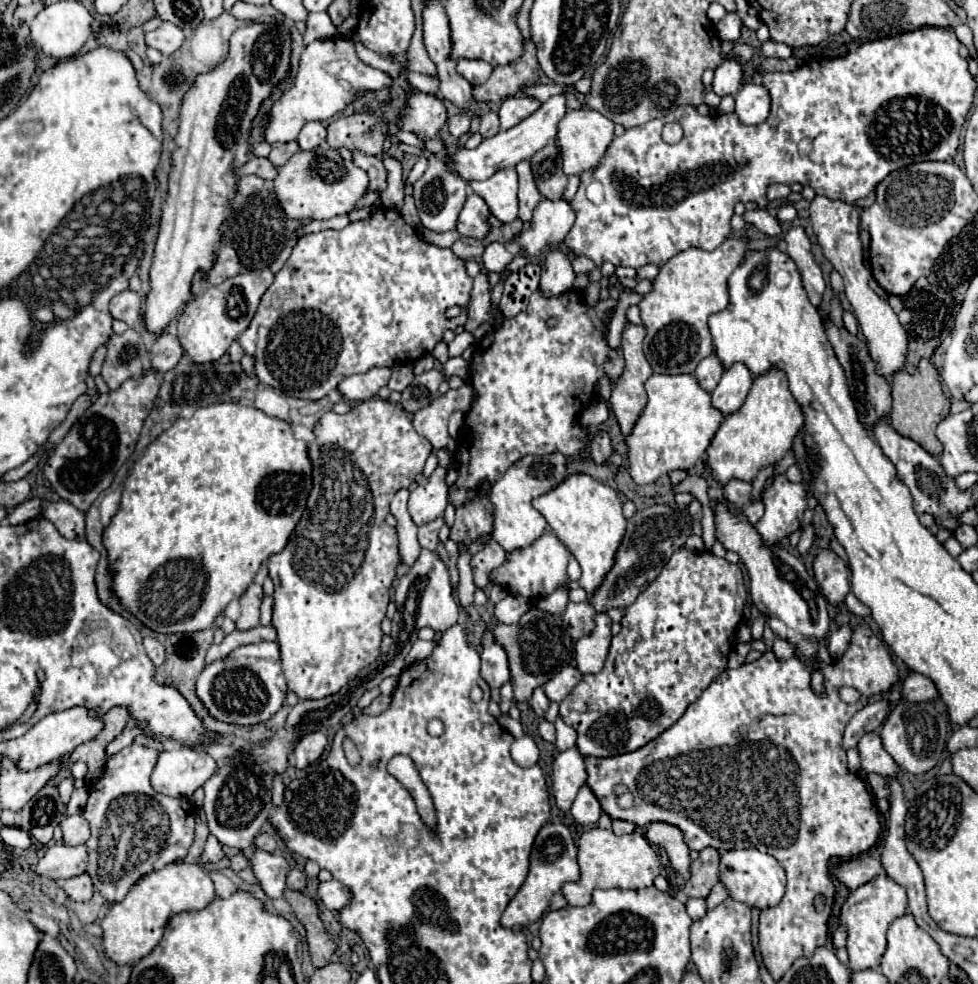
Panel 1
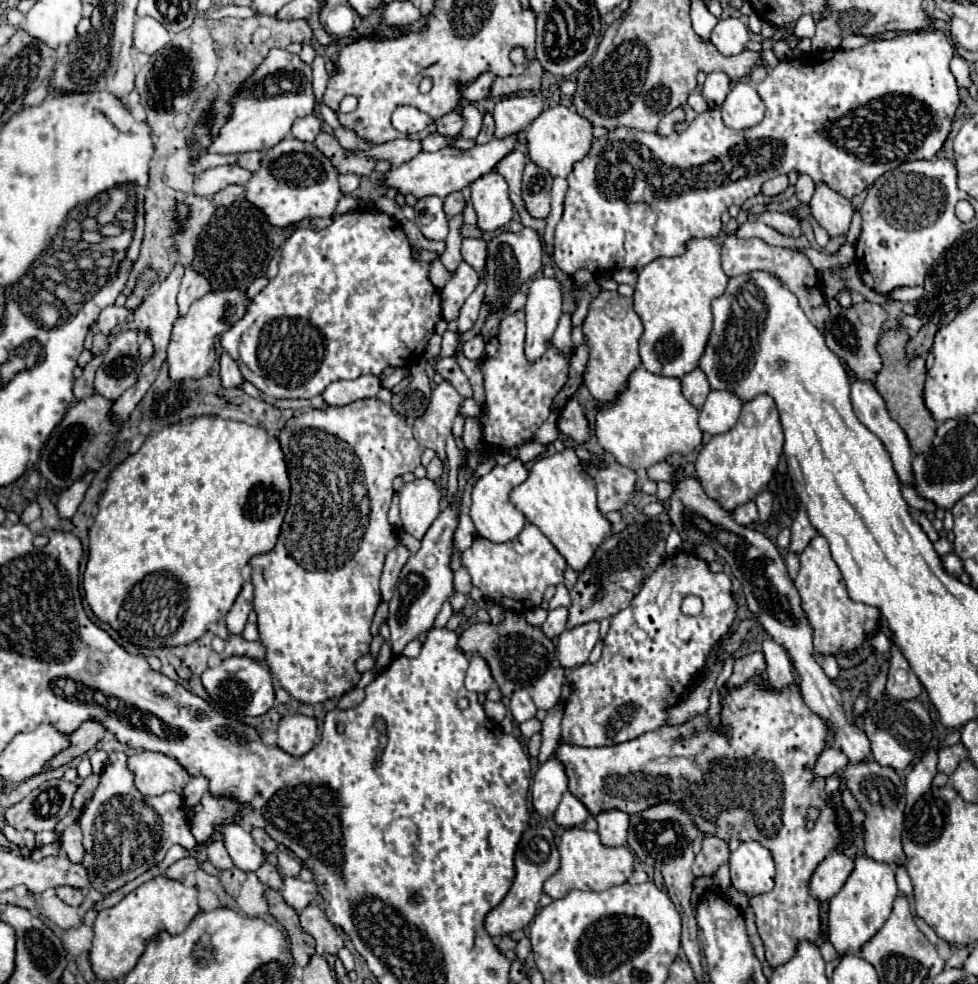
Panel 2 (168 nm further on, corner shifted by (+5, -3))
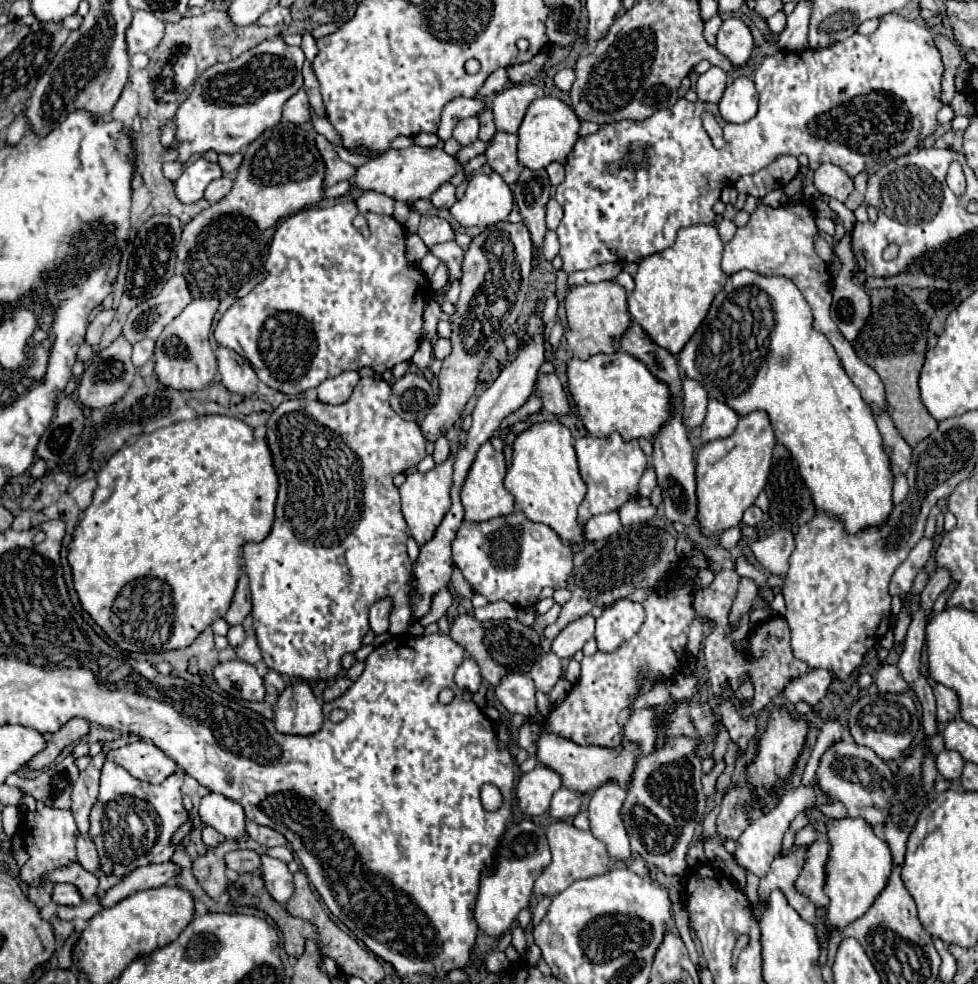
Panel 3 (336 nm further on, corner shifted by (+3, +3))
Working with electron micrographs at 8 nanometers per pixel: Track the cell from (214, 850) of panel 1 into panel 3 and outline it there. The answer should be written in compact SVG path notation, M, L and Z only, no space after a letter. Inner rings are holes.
M164 862L164 864L148 864L144 868L136 868L134 872L130 872L128 876L122 878L120 884L112 886L102 898L100 904L102 908L110 908L114 904L118 904L120 900L140 892L140 890L148 890L148 888L158 888L158 886L166 886L172 882L172 878L180 872L180 868L172 862Z

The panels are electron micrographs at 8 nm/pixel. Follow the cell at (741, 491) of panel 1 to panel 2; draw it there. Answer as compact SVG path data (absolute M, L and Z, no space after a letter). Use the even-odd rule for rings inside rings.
M750 500L750 502L746 502L746 504L738 506L738 508L734 508L732 514L734 514L734 520L738 524L742 524L742 526L752 526L758 520L758 510L756 510L754 500Z

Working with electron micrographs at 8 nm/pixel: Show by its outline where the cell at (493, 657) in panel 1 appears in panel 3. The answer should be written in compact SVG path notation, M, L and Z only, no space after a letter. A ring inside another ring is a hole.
M466 658L456 674L454 674L454 682L458 684L458 688L468 690L468 692L476 692L482 684L482 676L480 676L480 668L476 668L476 662L472 658Z

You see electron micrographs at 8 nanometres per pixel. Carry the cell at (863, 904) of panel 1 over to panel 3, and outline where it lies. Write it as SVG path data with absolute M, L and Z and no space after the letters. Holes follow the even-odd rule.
M840 818L840 820L830 820L828 822L828 840L830 840L830 854L826 862L826 882L824 882L824 892L830 898L828 904L828 920L834 928L842 930L848 926L852 920L860 918L872 900L880 894L880 888L888 882L888 872L892 870L892 854L888 852L888 844L874 832L874 828L864 820L864 818Z

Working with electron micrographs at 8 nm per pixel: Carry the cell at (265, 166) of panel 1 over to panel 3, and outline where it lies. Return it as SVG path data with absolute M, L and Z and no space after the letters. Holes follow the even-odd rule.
M198 158L194 164L184 168L182 176L174 182L174 194L184 204L198 202L204 196L206 186L220 176L222 172L218 164L210 164L204 158Z

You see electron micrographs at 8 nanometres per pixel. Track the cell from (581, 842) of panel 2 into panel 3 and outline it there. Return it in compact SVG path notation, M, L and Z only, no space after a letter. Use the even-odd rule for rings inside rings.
M552 822L546 828L546 838L552 852L552 862L544 868L544 872L534 882L534 894L536 896L556 896L564 888L568 888L572 882L582 878L592 878L608 872L612 868L612 860L600 840L594 838L592 832L582 832L574 828L570 822Z

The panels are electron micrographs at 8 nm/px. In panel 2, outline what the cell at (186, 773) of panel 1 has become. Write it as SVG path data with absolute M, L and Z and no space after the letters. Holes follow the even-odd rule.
M136 752L128 762L134 772L136 788L144 796L160 796L164 792L182 792L192 780L188 770L172 756L162 752Z

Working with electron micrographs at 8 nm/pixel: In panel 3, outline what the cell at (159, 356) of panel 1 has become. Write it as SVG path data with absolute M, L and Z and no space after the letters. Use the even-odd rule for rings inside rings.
M140 340L134 344L134 354L132 354L132 362L136 368L140 368L142 364L146 364L154 354L154 342L152 340Z

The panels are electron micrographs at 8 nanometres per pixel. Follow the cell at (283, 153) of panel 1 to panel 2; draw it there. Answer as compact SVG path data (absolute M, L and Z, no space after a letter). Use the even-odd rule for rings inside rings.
M256 150L256 152L246 152L246 154L240 154L238 164L240 164L242 168L248 168L250 172L256 172L256 170L260 168L262 156L264 156L264 152L260 152L260 150Z

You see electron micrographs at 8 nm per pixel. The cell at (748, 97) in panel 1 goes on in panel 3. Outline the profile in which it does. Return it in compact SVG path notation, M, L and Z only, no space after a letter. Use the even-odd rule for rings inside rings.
M746 76L736 78L730 86L726 86L726 92L718 102L718 108L720 116L726 122L732 124L748 122L758 110L758 92L754 88L754 82Z

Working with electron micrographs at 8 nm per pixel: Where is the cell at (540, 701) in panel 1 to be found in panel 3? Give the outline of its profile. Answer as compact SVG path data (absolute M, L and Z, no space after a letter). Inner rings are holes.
M506 674L502 676L500 684L494 688L496 700L512 714L520 712L526 718L536 714L536 698L534 698L534 684L532 678L526 674Z

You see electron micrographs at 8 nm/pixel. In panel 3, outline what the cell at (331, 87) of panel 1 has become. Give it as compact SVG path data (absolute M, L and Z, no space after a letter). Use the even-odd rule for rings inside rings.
M276 38L264 40L230 62L204 70L174 116L174 138L178 146L172 152L176 154L176 162L186 162L190 156L202 156L208 150L216 154L242 152L264 128L272 128L272 124L280 122L284 100L302 88L302 64L302 50Z

